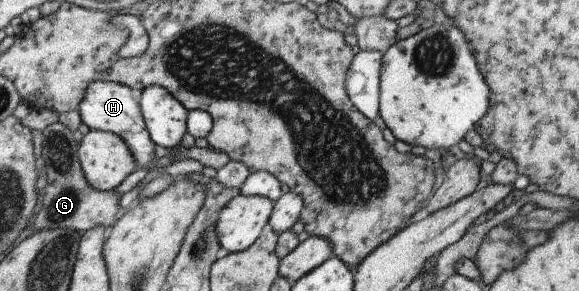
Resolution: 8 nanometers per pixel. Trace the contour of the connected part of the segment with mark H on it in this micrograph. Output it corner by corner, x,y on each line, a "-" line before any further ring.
94,80
88,83
80,103
77,105
80,121
89,130
102,130
115,133
127,143
137,169
145,167
153,158
153,142
149,138
142,114
137,102
137,94
124,84
108,80

